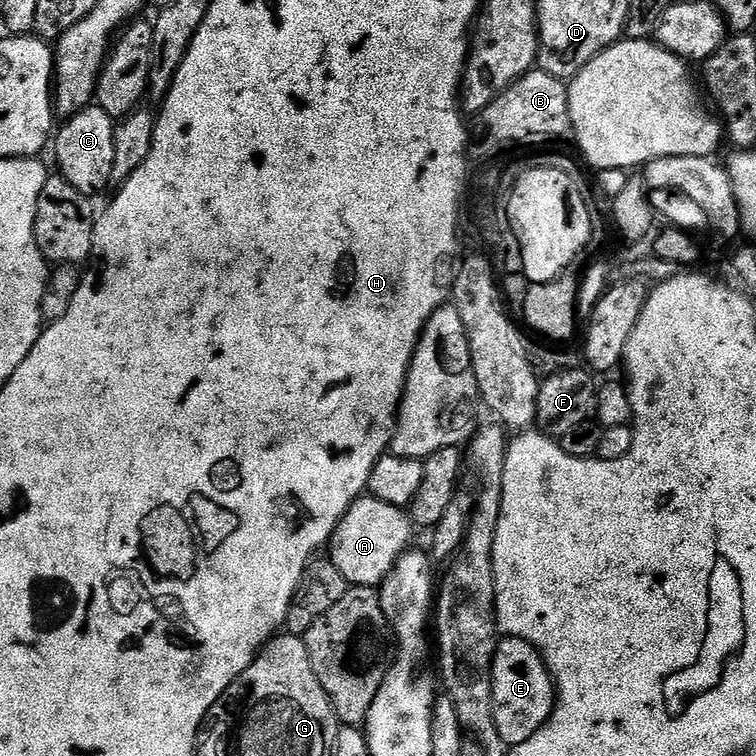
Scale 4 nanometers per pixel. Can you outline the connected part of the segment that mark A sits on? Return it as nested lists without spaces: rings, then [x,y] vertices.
[[[365,494],[348,507],[340,519],[330,541],[330,559],[352,586],[379,586],[384,583],[388,572],[404,552],[409,551],[412,540],[413,521],[403,508],[395,508]]]

